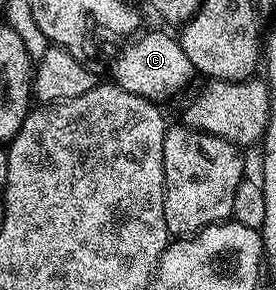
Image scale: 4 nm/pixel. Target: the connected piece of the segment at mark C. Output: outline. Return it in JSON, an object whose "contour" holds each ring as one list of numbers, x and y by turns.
{"contour":[[150,30,131,37,126,46,114,58,109,77,115,86,124,88,136,96,144,96,152,102,165,103,165,98,174,98,193,78,196,71,192,60,184,56,184,48,177,37,162,30]]}

